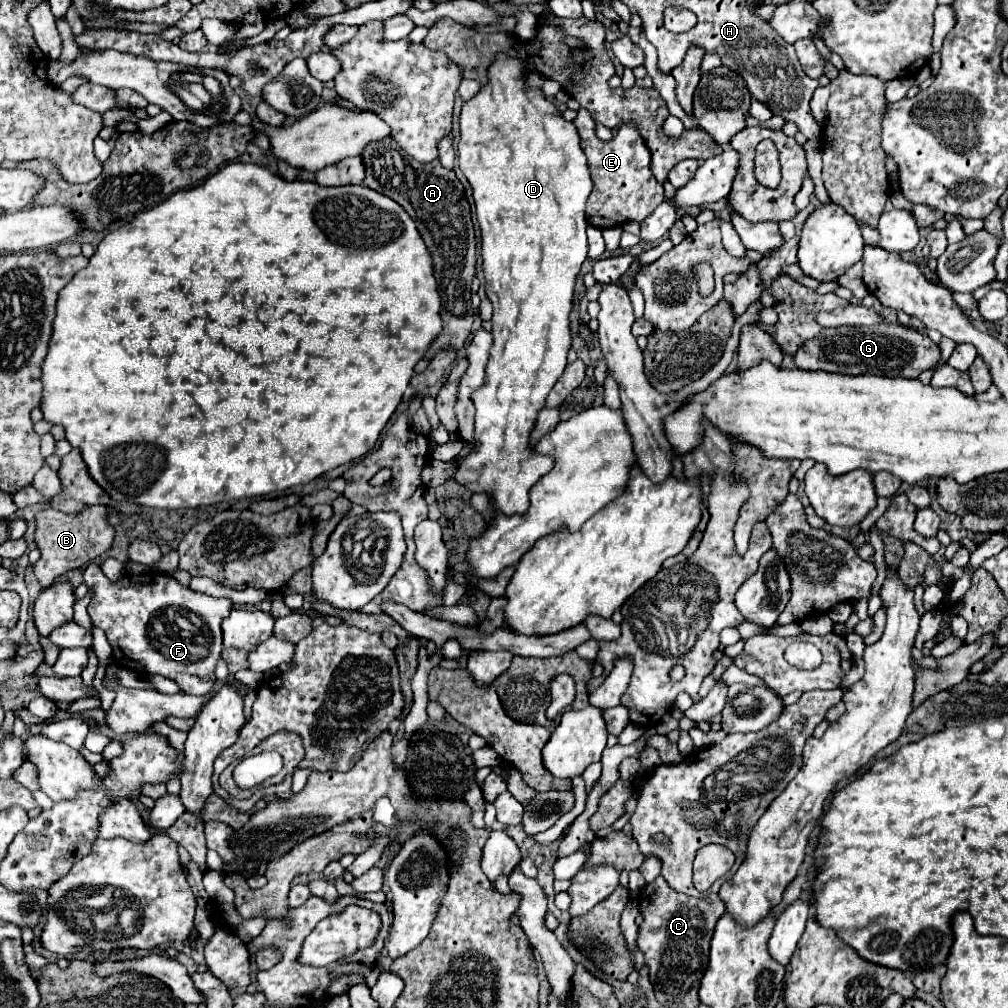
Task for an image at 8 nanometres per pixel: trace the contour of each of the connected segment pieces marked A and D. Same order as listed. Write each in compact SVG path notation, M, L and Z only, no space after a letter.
M391 136L373 140L361 152L365 166L363 186L385 194L399 202L417 224L417 230L433 258L433 270L441 294L441 320L443 330L429 346L425 358L433 358L443 348L461 350L471 334L473 308L471 308L471 282L475 274L475 230L469 214L469 202L463 194L463 184L453 170L441 166L435 158L431 162L417 162L411 158Z
M499 54L497 60L493 62L491 70L489 70L489 82L487 86L481 88L481 92L471 98L469 102L465 102L463 112L461 112L461 142L459 142L459 168L465 174L465 178L469 180L471 188L473 188L473 198L475 198L475 206L477 206L477 222L481 228L481 258L483 258L483 276L485 276L485 292L487 298L493 304L493 346L489 352L489 360L487 360L487 368L485 368L485 384L481 388L477 388L471 394L471 400L475 404L475 446L471 454L467 454L465 458L457 458L457 474L453 476L453 480L457 484L463 484L467 490L471 492L483 492L487 494L493 504L497 506L497 510L501 514L525 514L529 508L529 490L533 488L533 484L537 484L545 474L551 472L555 460L551 456L545 454L537 454L531 444L529 444L529 434L537 422L537 416L541 412L541 408L545 406L547 394L551 392L551 386L555 386L555 382L559 380L559 376L565 370L567 364L567 352L571 348L571 328L569 328L569 314L573 308L573 292L575 292L575 282L581 270L581 264L587 258L587 220L585 220L585 202L587 196L591 194L593 182L589 176L589 168L587 168L587 160L585 154L579 146L579 134L575 130L573 124L565 122L559 114L559 110L545 100L545 96L541 94L541 90L525 90L525 72L523 72L523 64L515 58L507 58L505 54Z

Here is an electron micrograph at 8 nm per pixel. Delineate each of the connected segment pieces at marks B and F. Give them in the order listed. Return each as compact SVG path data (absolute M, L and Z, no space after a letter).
M103 505L87 507L79 518L71 518L71 514L47 512L47 508L39 510L35 514L35 542L41 548L41 558L33 564L35 578L43 588L49 588L55 578L69 570L83 568L105 554L113 546L113 538L115 528L107 521L107 508Z
M91 564L85 570L85 584L95 590L95 596L87 608L91 622L107 634L107 640L113 648L112 657L122 664L116 665L118 668L127 668L139 674L161 674L175 680L187 694L209 694L213 691L215 668L223 650L221 618L231 608L231 600L193 592L181 586L173 576L161 574L157 570L149 570L137 576L127 574L119 582L111 582L97 564Z

